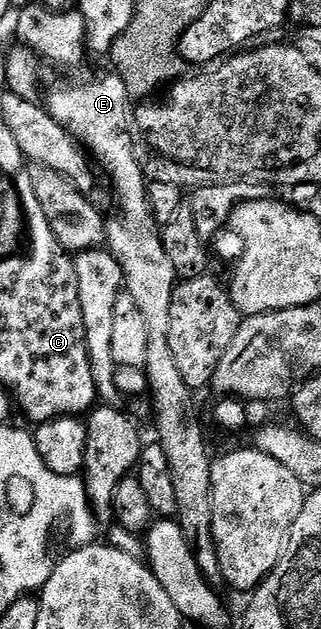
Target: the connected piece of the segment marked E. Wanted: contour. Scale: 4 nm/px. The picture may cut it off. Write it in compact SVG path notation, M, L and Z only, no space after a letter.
M109 72L100 80L56 87L44 106L54 122L70 133L87 150L97 167L100 166L110 176L120 218L109 217L105 223L106 248L121 267L123 287L130 298L134 298L146 322L146 362L143 369L148 374L148 392L152 396L152 408L156 411L156 432L160 435L157 436L158 442L166 454L166 462L174 478L175 519L192 548L197 567L205 577L215 577L219 568L216 548L212 545L212 460L204 446L204 436L199 426L188 413L188 403L194 396L193 389L182 382L182 376L174 366L174 356L170 354L170 302L178 277L174 266L170 266L170 258L166 258L161 229L149 205L148 181L137 161L134 116L128 91L120 76Z

